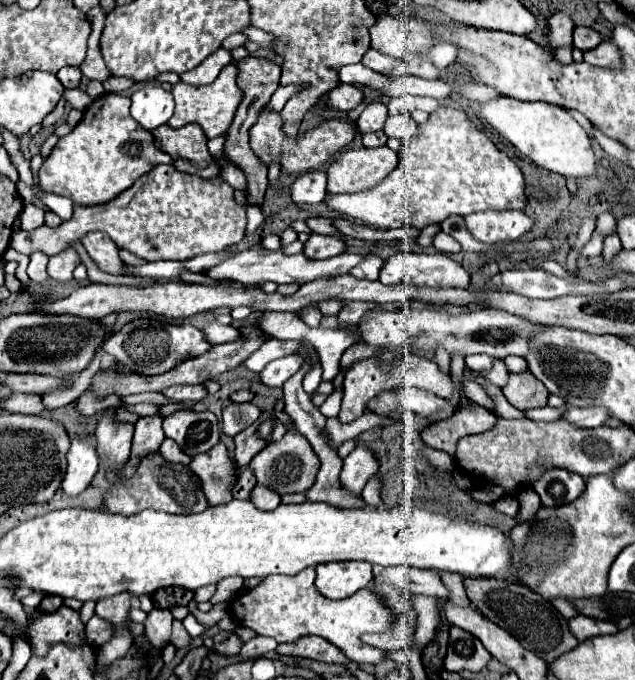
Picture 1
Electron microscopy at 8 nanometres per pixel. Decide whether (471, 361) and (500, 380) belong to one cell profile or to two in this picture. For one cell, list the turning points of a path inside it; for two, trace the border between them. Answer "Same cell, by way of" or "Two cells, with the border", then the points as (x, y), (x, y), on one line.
Two cells, with the border (471, 370), (488, 370), (492, 366), (493, 357)

